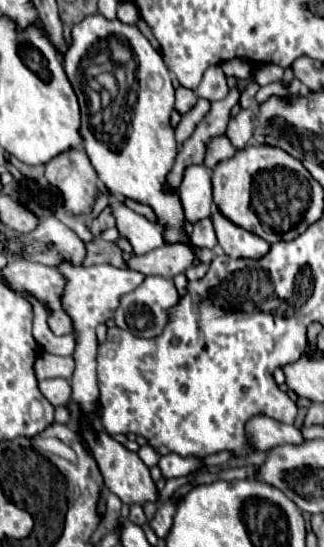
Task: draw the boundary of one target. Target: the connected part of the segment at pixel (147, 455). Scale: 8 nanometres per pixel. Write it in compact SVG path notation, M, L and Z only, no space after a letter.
M147 444L147 446L141 446L141 450L139 450L137 454L139 454L139 458L141 458L147 466L155 466L155 464L159 462L159 458L161 458L161 456L157 454L157 450L151 448L149 444Z

